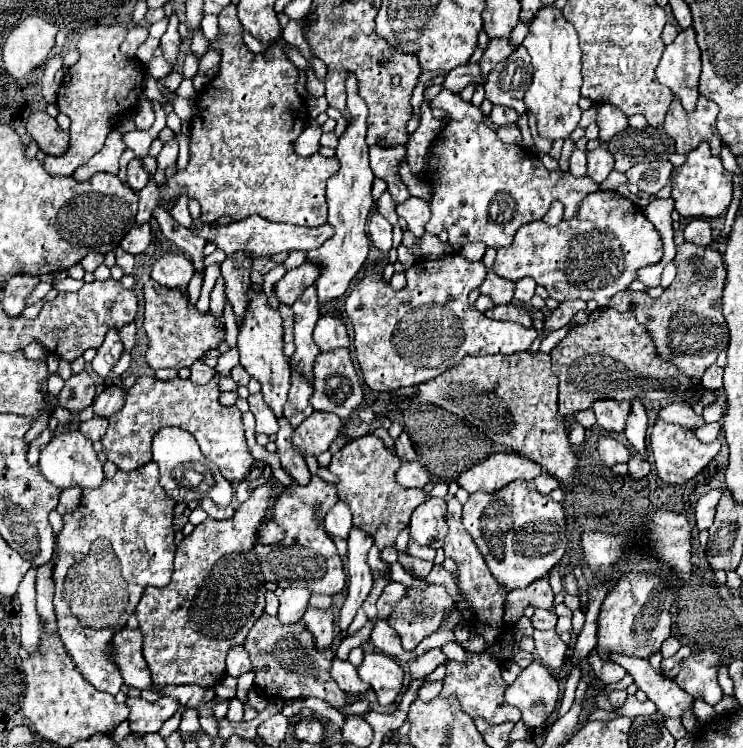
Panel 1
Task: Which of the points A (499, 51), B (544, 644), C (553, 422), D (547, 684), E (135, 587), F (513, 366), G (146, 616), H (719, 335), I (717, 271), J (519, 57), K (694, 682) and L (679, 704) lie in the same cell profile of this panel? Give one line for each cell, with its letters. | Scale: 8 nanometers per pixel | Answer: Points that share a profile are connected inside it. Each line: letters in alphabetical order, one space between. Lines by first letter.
A
B
C F
D
E
G
H I
J
K
L

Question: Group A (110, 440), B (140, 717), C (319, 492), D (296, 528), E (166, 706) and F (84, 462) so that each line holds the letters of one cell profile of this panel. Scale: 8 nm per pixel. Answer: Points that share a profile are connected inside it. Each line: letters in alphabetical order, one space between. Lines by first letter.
A
B E
C D
F

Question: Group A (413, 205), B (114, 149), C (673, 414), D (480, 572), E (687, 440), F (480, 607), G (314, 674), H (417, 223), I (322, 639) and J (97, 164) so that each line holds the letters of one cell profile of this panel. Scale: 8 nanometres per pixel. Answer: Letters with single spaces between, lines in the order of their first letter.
A H
B J
C
D F
E
G
I

